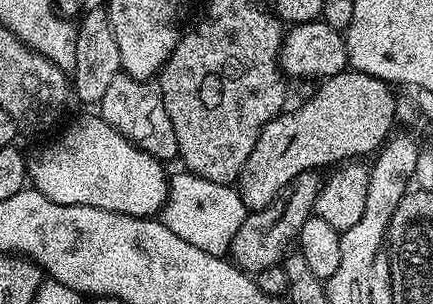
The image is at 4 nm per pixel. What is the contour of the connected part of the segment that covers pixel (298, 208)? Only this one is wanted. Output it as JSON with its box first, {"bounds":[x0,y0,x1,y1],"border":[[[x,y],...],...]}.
{"bounds":[229,172,322,276],"border":[[[313,172],[301,174],[270,206],[246,213],[239,232],[235,232],[235,240],[229,245],[229,254],[236,265],[253,276],[263,268],[282,265],[282,259],[294,245],[297,233],[307,219],[314,217],[313,205],[322,184],[322,179],[316,176]]]}

